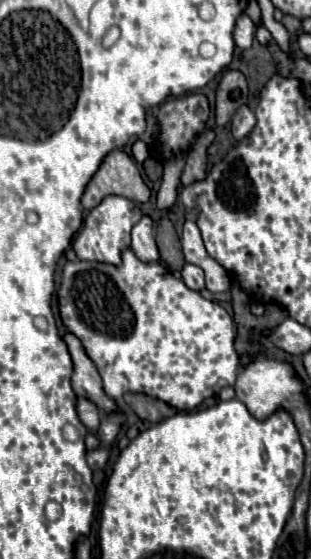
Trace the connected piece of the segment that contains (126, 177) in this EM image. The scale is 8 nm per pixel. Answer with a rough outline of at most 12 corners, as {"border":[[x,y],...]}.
{"border":[[106,155],[82,195],[90,211],[108,195],[150,201],[136,161]]}

